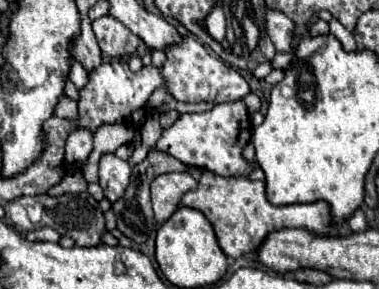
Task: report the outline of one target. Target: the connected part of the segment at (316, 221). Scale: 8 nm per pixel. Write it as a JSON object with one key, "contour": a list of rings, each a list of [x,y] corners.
{"contour":[[[205,171],[199,179],[199,187],[185,193],[181,205],[201,211],[211,221],[219,247],[227,257],[233,259],[239,255],[257,253],[267,235],[279,229],[305,229],[313,235],[341,235],[341,227],[333,223],[329,203],[315,201],[307,205],[275,207],[265,197],[265,183],[251,181],[247,177],[221,177]]]}

